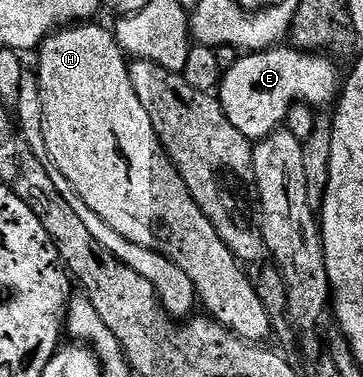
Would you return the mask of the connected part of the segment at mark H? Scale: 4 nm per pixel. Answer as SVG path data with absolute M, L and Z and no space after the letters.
M80 22L75 26L65 26L45 36L44 43L38 49L38 55L40 55L40 61L36 64L34 75L40 87L40 101L42 102L42 138L46 138L46 150L50 150L50 158L54 158L54 166L58 166L58 170L62 170L62 174L66 174L70 186L74 186L76 193L82 197L82 202L86 202L86 206L90 206L90 210L94 210L94 214L98 214L98 218L102 218L102 222L106 222L106 226L118 230L118 234L122 234L127 240L143 248L154 250L161 256L165 256L170 262L180 265L186 278L190 278L190 282L194 282L197 301L208 307L206 310L211 319L217 320L219 324L223 324L225 328L229 328L243 340L267 341L267 336L272 332L274 317L268 313L262 298L257 294L253 277L251 280L244 273L246 271L245 265L236 259L235 254L226 246L226 242L222 242L222 238L218 238L218 230L212 225L210 218L206 218L206 214L202 214L202 210L198 206L198 202L194 202L186 182L182 182L171 158L165 154L163 146L160 145L158 134L150 122L150 114L146 114L146 106L142 106L142 102L138 102L138 94L134 94L134 82L130 82L130 74L128 73L129 61L126 59L126 53L120 49L120 44L116 41L115 35L109 29L107 32L106 29L99 28L96 22Z

